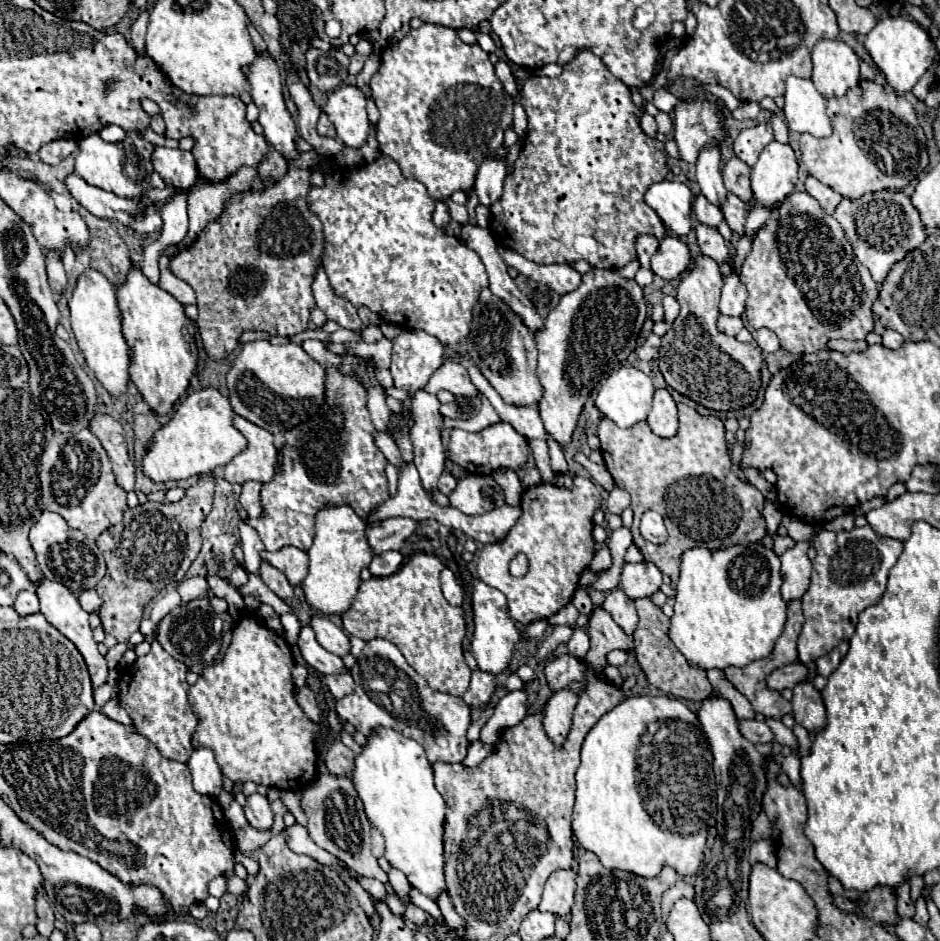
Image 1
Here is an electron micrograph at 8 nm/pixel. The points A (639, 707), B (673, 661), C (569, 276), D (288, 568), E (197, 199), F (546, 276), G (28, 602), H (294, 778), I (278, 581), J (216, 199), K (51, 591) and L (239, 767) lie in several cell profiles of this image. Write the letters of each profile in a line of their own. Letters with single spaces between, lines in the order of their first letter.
A
B
C F
D
E J
G
H L
I
K

